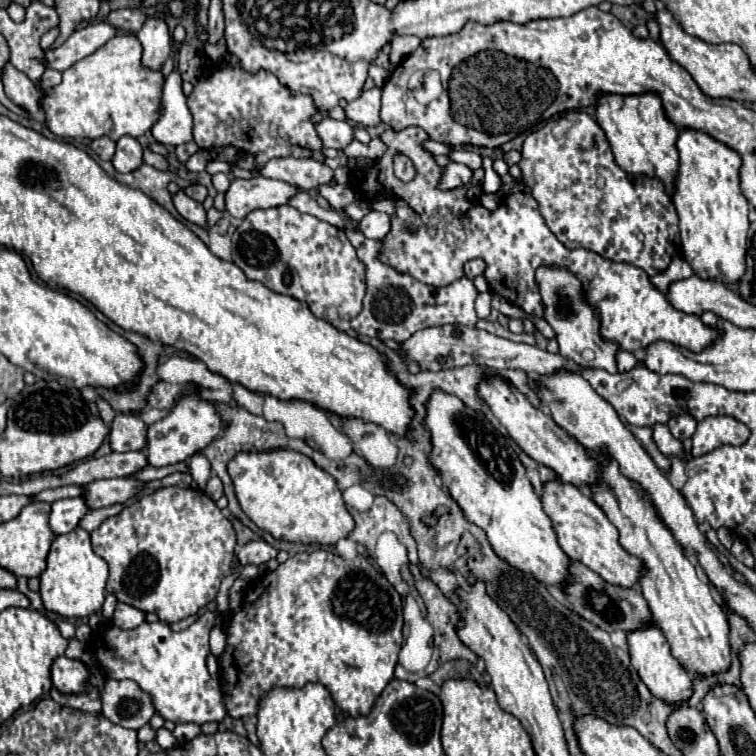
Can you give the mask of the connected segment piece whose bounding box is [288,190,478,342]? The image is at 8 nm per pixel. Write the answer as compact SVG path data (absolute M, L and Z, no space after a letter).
M298 190L298 194L288 202L300 212L312 214L336 228L342 228L348 234L350 244L356 248L358 258L366 266L366 296L364 296L364 308L362 312L352 320L352 328L362 334L362 336L372 336L380 340L398 340L404 342L412 334L424 328L432 326L444 326L444 324L464 324L468 328L476 326L476 310L474 310L474 300L478 296L474 284L470 278L458 278L448 286L428 286L410 274L402 274L394 270L390 264L380 260L382 254L382 240L368 240L360 232L352 232L344 228L344 220L334 212L334 210L324 210L318 206L318 202L304 190Z

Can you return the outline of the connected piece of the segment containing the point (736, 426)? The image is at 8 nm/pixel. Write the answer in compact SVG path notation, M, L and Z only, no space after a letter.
M710 416L702 420L692 436L692 456L704 456L724 444L740 446L748 438L748 428L730 416Z

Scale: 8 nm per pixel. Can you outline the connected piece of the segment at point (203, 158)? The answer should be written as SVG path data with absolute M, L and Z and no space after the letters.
M196 152L194 156L190 156L188 158L188 162L186 162L186 168L190 170L190 172L202 172L204 168L206 168L206 164L210 162L210 158L212 158L212 154L210 152Z

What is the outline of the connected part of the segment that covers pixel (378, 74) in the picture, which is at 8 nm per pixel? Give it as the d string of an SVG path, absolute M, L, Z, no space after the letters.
M372 64L370 68L368 68L368 76L376 82L376 86L378 88L382 88L382 84L384 84L384 80L388 78L388 70L386 68L382 68L382 66L376 66L376 64Z

